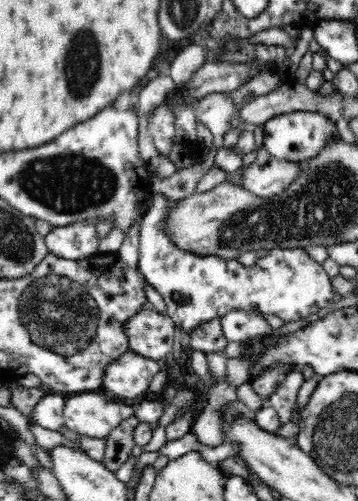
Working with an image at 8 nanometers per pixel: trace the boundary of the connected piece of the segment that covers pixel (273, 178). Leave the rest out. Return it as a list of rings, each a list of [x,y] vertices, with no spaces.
[[[261,143],[254,161],[241,171],[237,185],[259,198],[269,198],[284,190],[298,174],[298,162],[273,157],[267,146]]]

